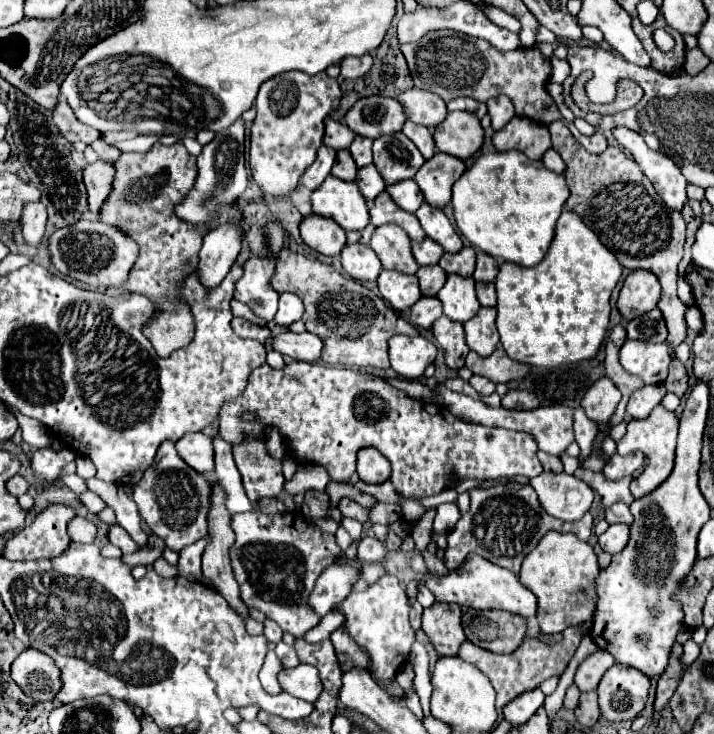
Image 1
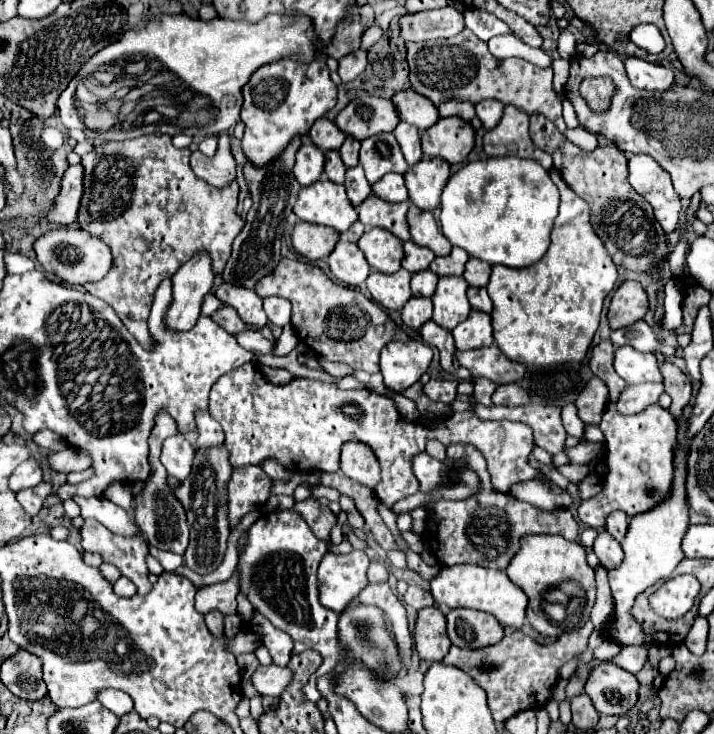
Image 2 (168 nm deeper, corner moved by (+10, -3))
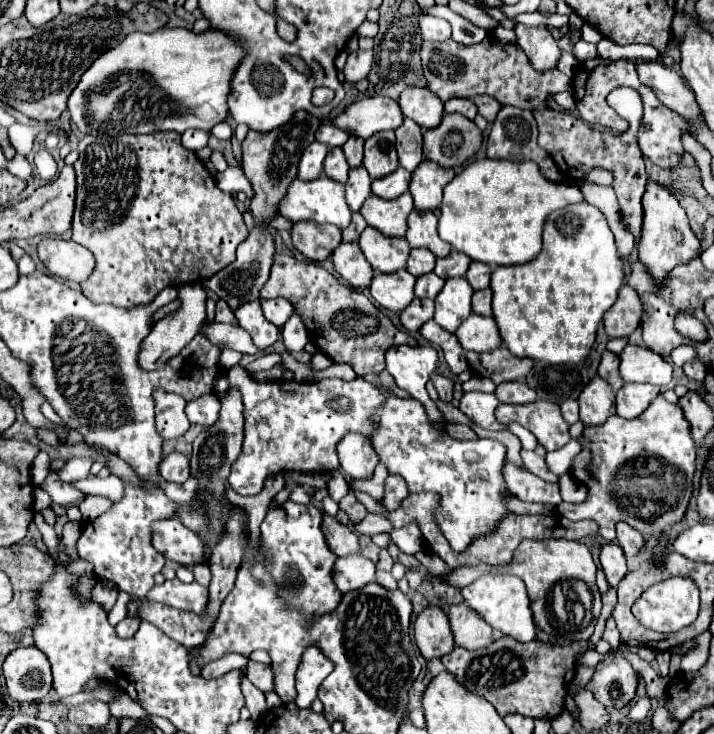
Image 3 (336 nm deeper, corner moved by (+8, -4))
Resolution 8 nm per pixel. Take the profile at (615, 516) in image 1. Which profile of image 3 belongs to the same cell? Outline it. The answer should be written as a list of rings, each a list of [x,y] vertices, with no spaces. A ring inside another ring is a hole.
[[[619,522],[619,526],[617,526],[617,542],[623,548],[627,558],[637,556],[641,552],[641,548],[643,548],[643,536],[635,528],[627,526],[627,522]]]

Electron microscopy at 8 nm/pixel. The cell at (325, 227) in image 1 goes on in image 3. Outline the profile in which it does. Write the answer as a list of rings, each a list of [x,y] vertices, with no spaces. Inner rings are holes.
[[[295,222],[291,230],[293,246],[313,262],[323,262],[341,244],[341,230],[333,224]]]

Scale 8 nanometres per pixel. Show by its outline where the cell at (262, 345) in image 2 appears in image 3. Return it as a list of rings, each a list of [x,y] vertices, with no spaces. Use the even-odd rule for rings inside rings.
[[[213,322],[213,324],[203,324],[201,332],[205,332],[215,346],[233,348],[243,354],[257,354],[257,346],[251,342],[251,334],[247,334],[241,326]]]

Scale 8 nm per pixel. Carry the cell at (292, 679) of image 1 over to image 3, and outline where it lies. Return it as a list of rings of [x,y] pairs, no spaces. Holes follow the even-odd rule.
[[[249,660],[249,664],[247,664],[247,678],[261,692],[271,692],[273,690],[273,670],[267,664],[259,664],[259,662],[251,662]]]

